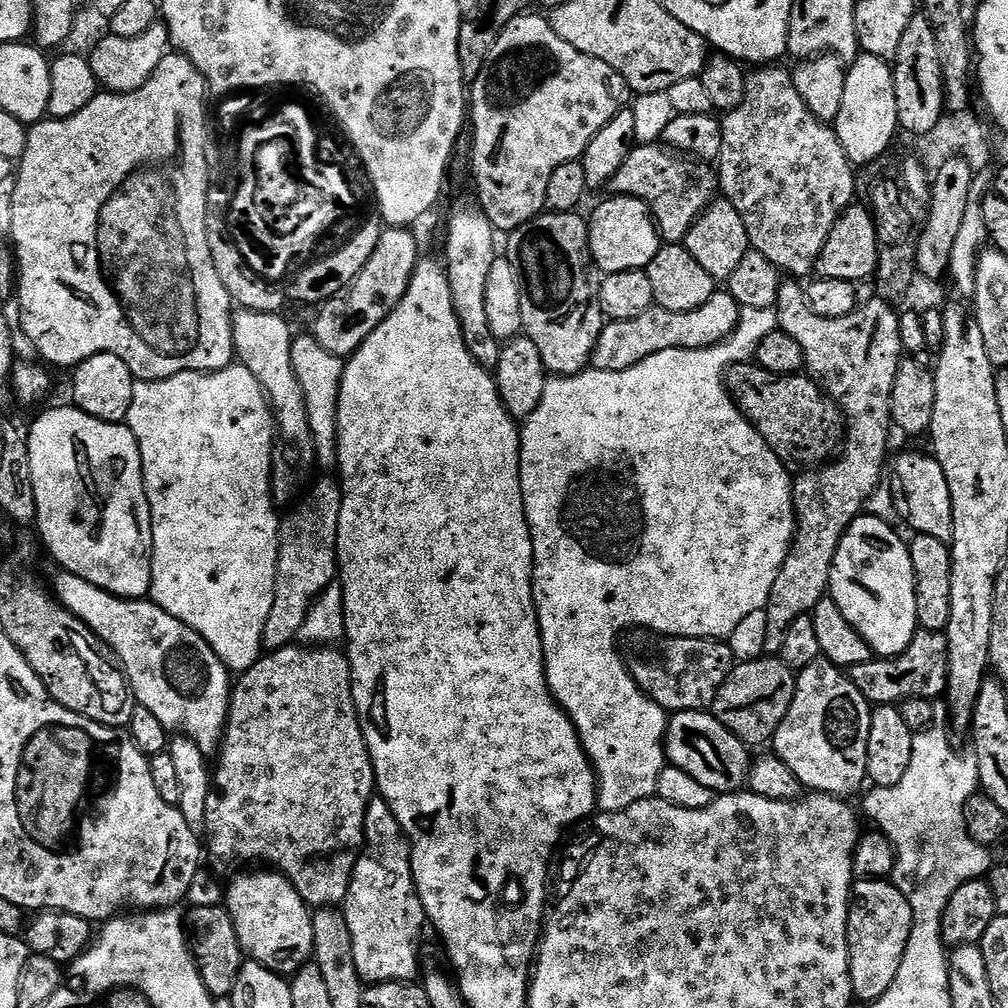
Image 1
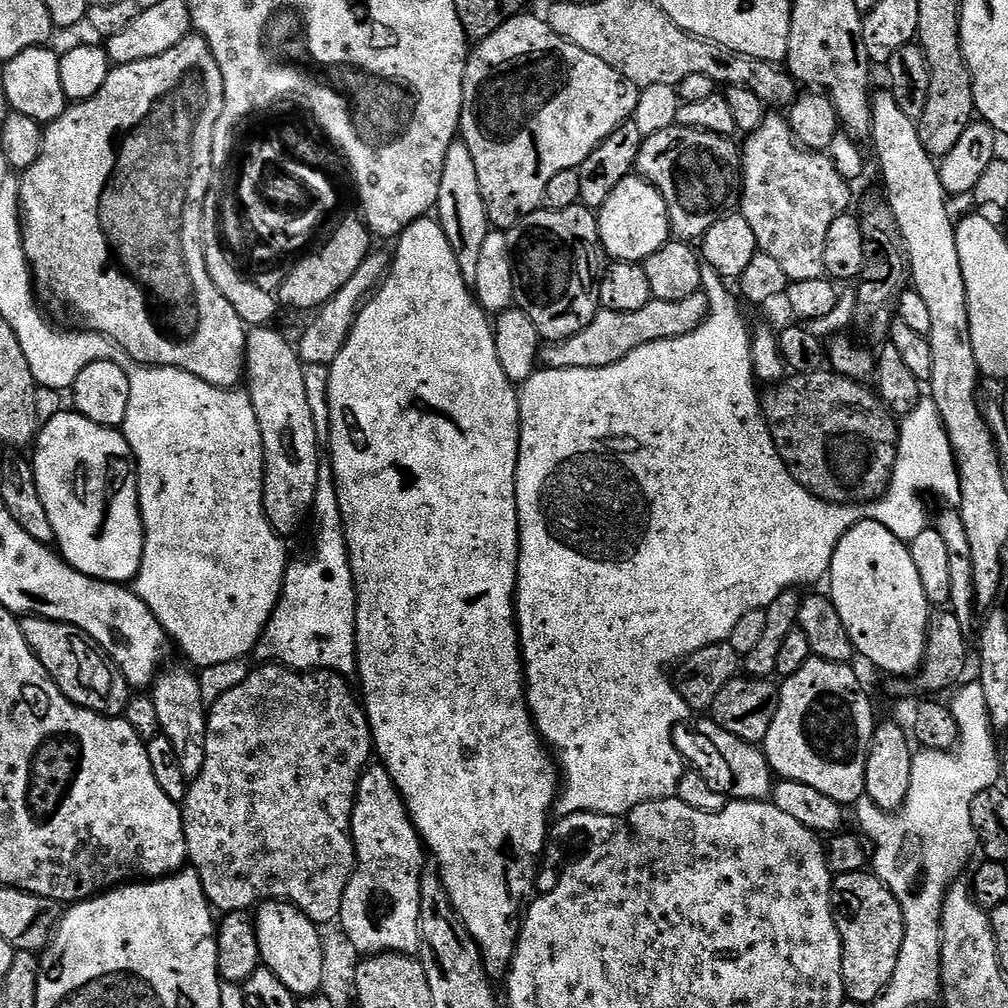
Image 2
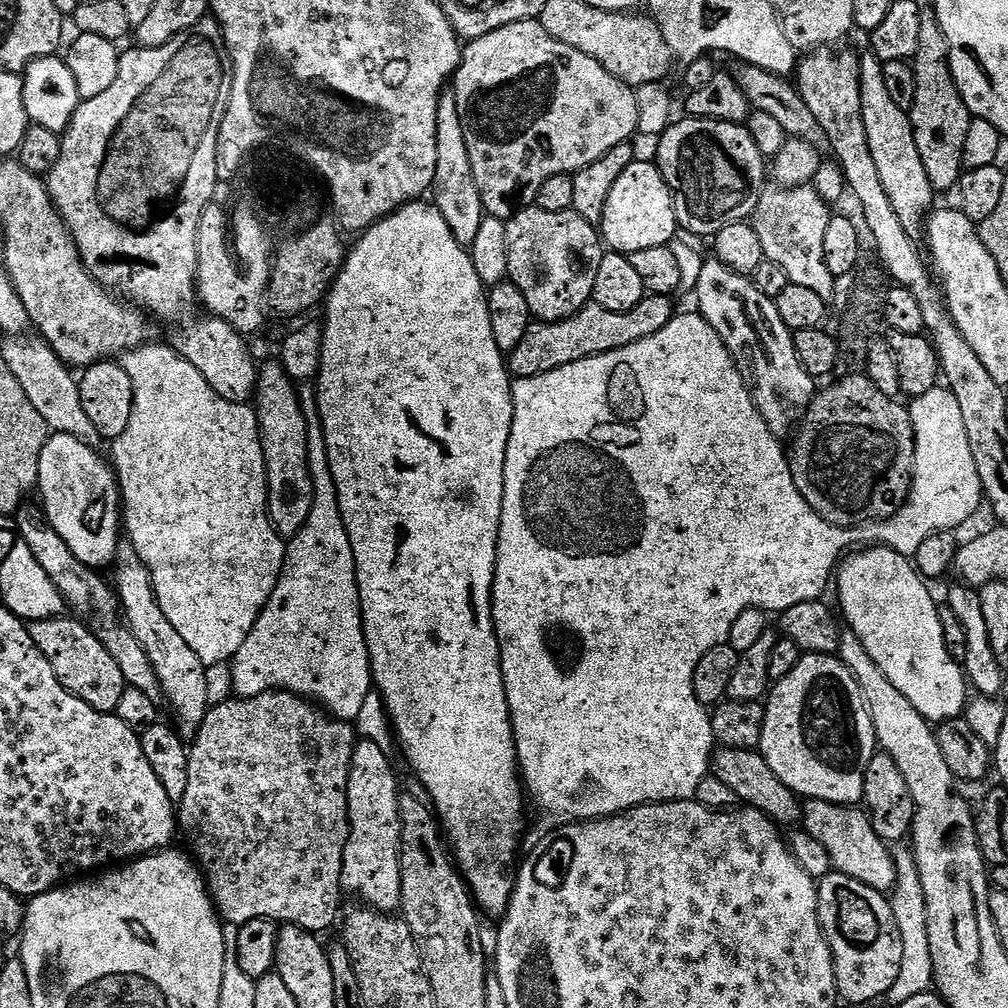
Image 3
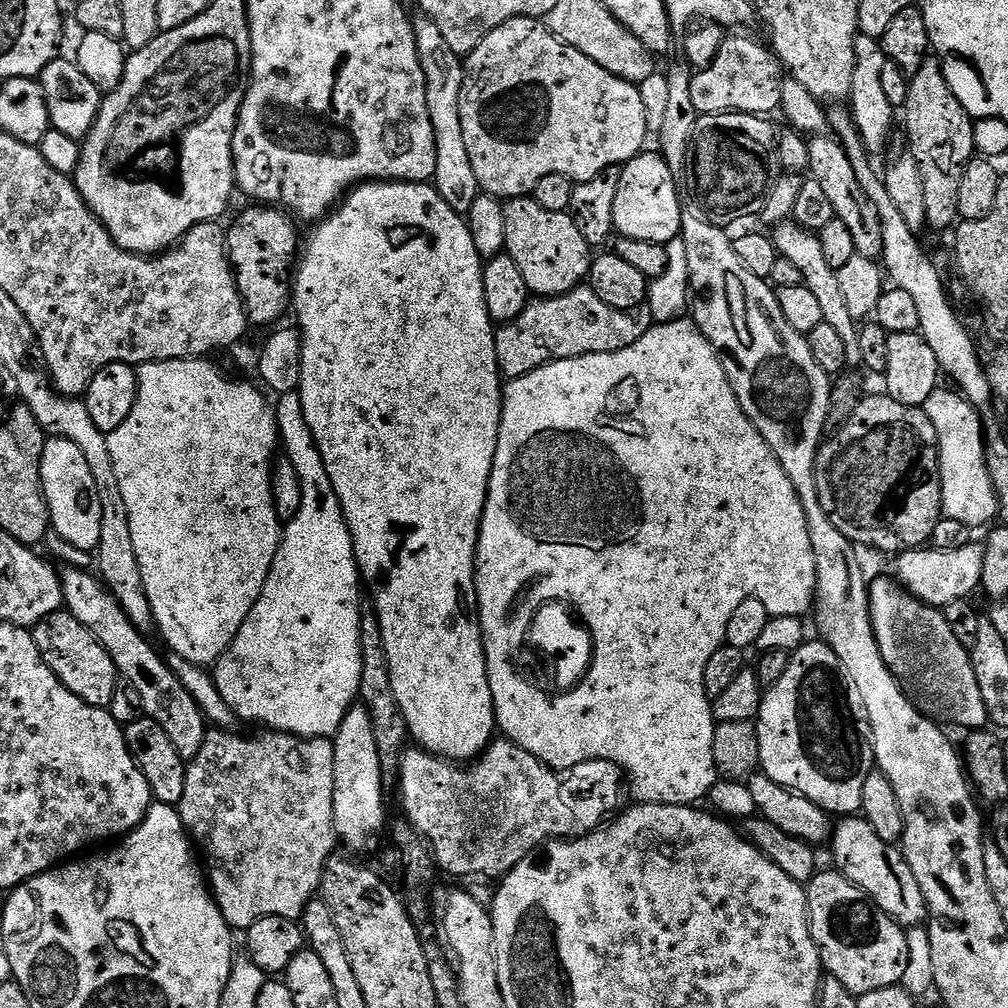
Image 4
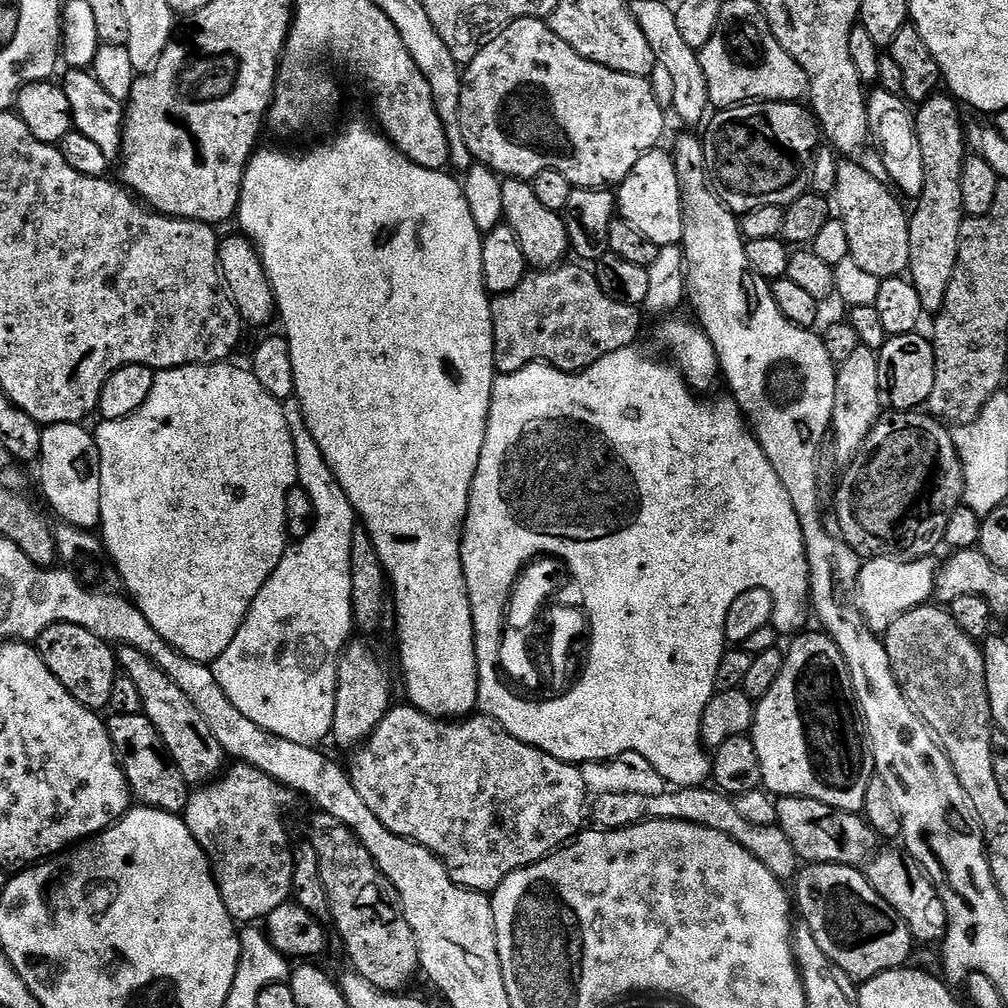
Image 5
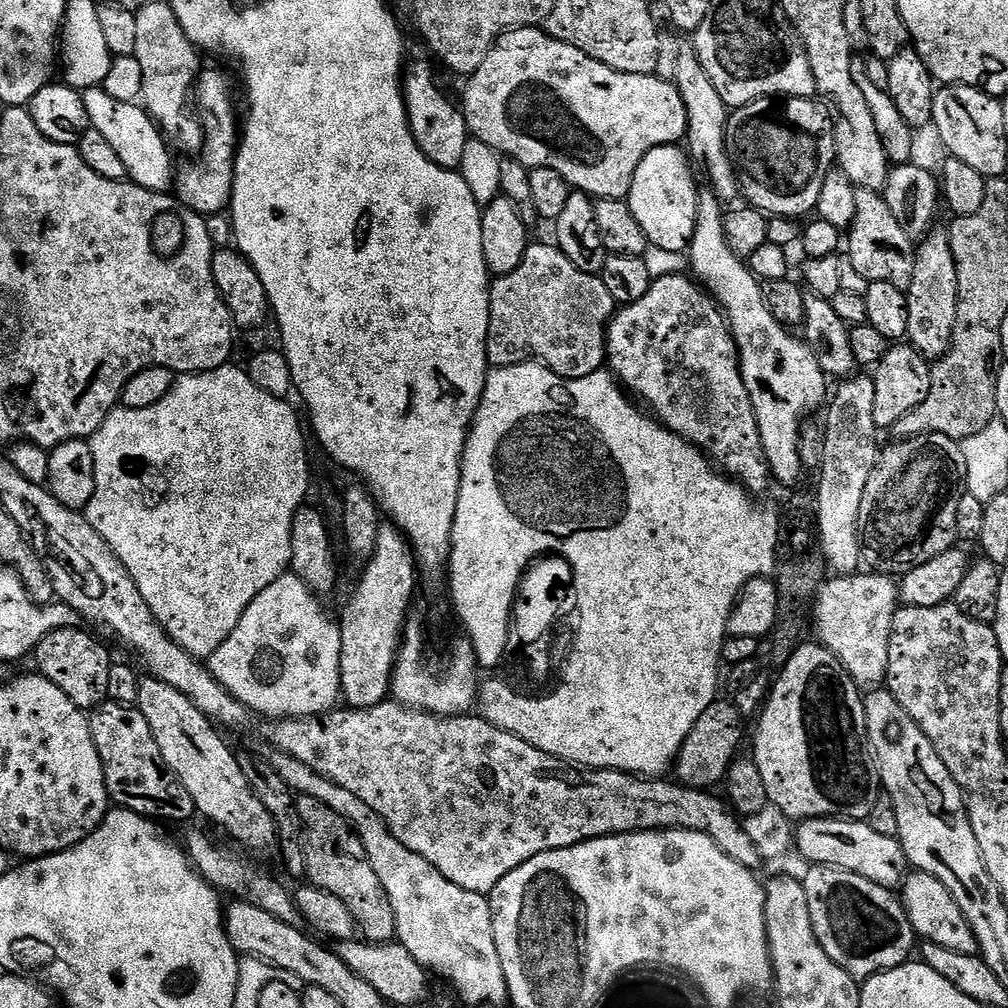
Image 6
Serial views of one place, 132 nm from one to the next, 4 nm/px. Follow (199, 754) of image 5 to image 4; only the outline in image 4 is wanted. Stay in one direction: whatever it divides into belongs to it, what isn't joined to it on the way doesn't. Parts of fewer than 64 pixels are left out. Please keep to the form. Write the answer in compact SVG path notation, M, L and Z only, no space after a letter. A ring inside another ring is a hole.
M68 568L60 572L60 585L64 595L63 607L74 618L78 618L78 622L82 622L82 626L86 626L86 630L94 634L94 638L103 646L106 654L110 654L123 683L134 686L134 690L138 690L145 717L158 722L158 726L166 730L166 738L174 742L174 750L178 750L178 754L185 762L193 760L198 750L202 750L202 742L206 735L204 713L200 711L191 694L182 686L179 676L172 671L169 661L163 660L152 649L152 644L148 641L149 637L133 626L120 603L112 597L104 581L93 573L92 576L80 568Z

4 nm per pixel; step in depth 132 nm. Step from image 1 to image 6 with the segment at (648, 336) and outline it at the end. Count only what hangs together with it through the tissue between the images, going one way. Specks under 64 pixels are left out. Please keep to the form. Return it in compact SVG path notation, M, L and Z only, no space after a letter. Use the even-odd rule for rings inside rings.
M529 243L522 262L518 262L518 270L495 277L490 284L489 365L505 368L533 360L545 364L565 380L586 378L605 367L608 321L617 308L616 300L610 298L610 290L602 286L599 275L578 270L578 266L574 266L574 262L570 262L555 243Z

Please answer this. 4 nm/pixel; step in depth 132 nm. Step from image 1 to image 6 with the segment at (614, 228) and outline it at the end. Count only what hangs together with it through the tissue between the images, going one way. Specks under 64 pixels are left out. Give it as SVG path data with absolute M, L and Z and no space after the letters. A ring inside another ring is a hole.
M674 144L650 150L650 154L638 162L638 170L634 170L634 182L626 199L634 218L638 218L638 226L646 230L646 238L651 247L682 253L689 251L696 225L698 191L692 172L694 168L687 151Z

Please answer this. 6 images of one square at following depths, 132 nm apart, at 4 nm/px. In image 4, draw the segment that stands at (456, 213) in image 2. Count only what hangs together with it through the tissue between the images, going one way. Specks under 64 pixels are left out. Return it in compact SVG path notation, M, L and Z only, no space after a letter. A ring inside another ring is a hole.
M420 18L415 21L416 29L416 49L420 59L419 75L424 75L422 87L426 94L428 103L428 113L430 122L434 126L434 142L436 143L436 174L434 177L434 187L436 192L450 206L450 210L466 214L474 206L476 197L481 195L478 178L474 178L474 166L470 166L470 154L466 154L466 138L462 138L462 114L460 113L460 91L464 81L464 66L461 57L446 46L446 38L438 31L438 26L428 23L427 19Z

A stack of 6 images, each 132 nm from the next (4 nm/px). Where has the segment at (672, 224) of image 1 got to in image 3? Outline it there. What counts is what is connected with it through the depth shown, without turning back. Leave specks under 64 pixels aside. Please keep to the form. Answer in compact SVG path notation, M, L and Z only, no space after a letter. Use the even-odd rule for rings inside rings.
M677 119L669 124L665 132L660 133L654 163L672 191L677 225L696 236L712 238L726 226L747 221L754 214L766 187L766 159L744 124L683 119Z

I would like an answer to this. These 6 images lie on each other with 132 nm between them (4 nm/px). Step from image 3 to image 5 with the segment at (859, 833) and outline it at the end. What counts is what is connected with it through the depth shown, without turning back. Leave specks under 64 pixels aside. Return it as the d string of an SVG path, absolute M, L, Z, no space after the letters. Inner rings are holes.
M880 850L867 861L866 875L870 886L874 886L878 895L890 902L894 910L898 910L898 914L912 931L913 941L920 943L921 940L924 944L932 944L935 940L936 943L943 941L944 933L948 930L948 915L942 898L936 893L936 885L929 880L914 857L908 855L907 851L899 851Z

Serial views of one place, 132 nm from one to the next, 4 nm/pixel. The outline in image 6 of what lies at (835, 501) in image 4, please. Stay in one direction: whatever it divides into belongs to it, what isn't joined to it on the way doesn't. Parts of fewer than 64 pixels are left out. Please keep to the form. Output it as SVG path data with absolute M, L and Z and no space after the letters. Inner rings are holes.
M922 434L912 436L909 440L896 440L888 449L881 451L876 457L876 465L870 474L870 482L866 482L866 490L862 494L862 506L858 510L858 530L860 531L860 555L865 565L869 564L869 569L880 574L887 574L893 578L899 578L904 573L914 570L914 566L926 566L930 558L938 558L946 550L950 550L957 543L956 515L958 514L958 498L962 495L962 485L964 484L964 459L962 450L957 441L946 438L942 434Z

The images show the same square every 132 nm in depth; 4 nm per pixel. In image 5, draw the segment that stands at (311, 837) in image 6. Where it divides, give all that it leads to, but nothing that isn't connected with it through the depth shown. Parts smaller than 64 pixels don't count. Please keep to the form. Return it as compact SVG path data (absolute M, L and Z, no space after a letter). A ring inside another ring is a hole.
M316 814L312 820L312 841L310 847L316 853L316 861L320 867L322 886L328 896L327 911L332 914L336 923L336 932L344 943L344 952L348 955L351 967L366 982L378 986L384 992L399 993L407 986L412 975L420 968L420 955L414 934L406 922L397 897L392 893L392 883L380 873L372 855L364 849L363 844L355 839L345 824L338 818Z

